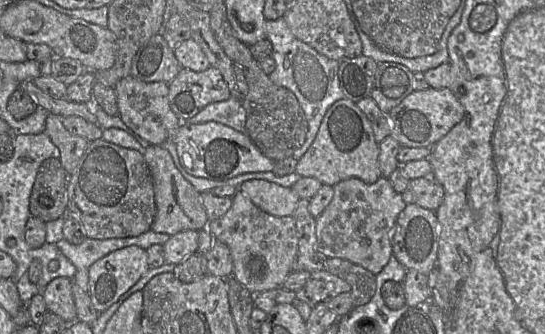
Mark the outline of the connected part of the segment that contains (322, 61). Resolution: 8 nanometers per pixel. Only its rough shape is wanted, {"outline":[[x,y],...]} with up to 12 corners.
{"outline":[[283,17],[266,19],[276,68],[307,114],[298,161],[327,110],[345,97],[339,61],[297,39]]}

